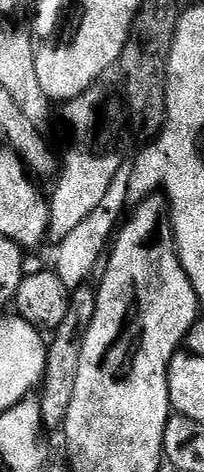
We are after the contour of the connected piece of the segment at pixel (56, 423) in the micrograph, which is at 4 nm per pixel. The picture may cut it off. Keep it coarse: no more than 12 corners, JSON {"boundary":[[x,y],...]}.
{"boundary":[[96,289],[71,290],[47,342],[38,390],[43,428],[63,430]]}

